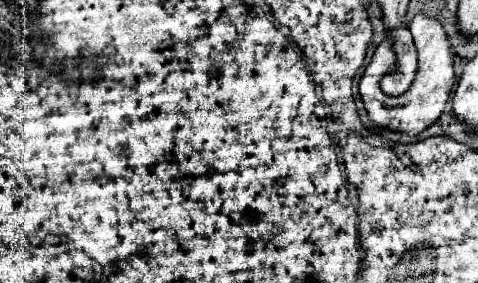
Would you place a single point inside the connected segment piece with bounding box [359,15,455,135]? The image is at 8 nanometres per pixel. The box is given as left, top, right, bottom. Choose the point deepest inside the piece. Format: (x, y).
(417, 108)

